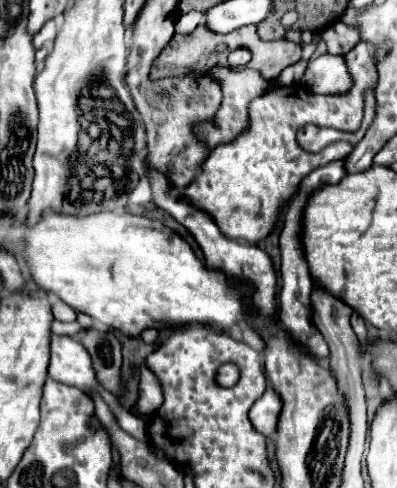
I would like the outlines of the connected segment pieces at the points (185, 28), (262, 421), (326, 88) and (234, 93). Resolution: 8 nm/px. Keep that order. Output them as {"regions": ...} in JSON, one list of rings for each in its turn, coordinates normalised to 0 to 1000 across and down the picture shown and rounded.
{"regions":[[[[474,23],[474,27],[453,31],[453,39],[443,43],[443,68],[474,72],[474,68],[484,68],[499,55],[504,43],[509,43],[509,31],[499,23]]],[[[670,797],[670,805],[635,830],[630,863],[660,891],[685,891],[700,871],[710,822],[690,797]]],[[[806,113],[801,121],[786,121],[761,154],[761,174],[771,174],[786,191],[866,191],[882,182],[887,162],[872,141],[866,117],[846,113]]],[[[534,137],[534,141],[524,141],[524,154],[539,166],[549,166],[549,174],[559,178],[564,203],[559,203],[559,215],[554,215],[544,240],[524,252],[504,252],[489,268],[519,289],[524,305],[539,305],[554,293],[584,289],[589,281],[599,281],[620,264],[620,256],[625,256],[625,211],[635,203],[665,195],[670,182],[680,178],[680,170],[665,166],[655,150],[645,150],[625,137]]]]}

